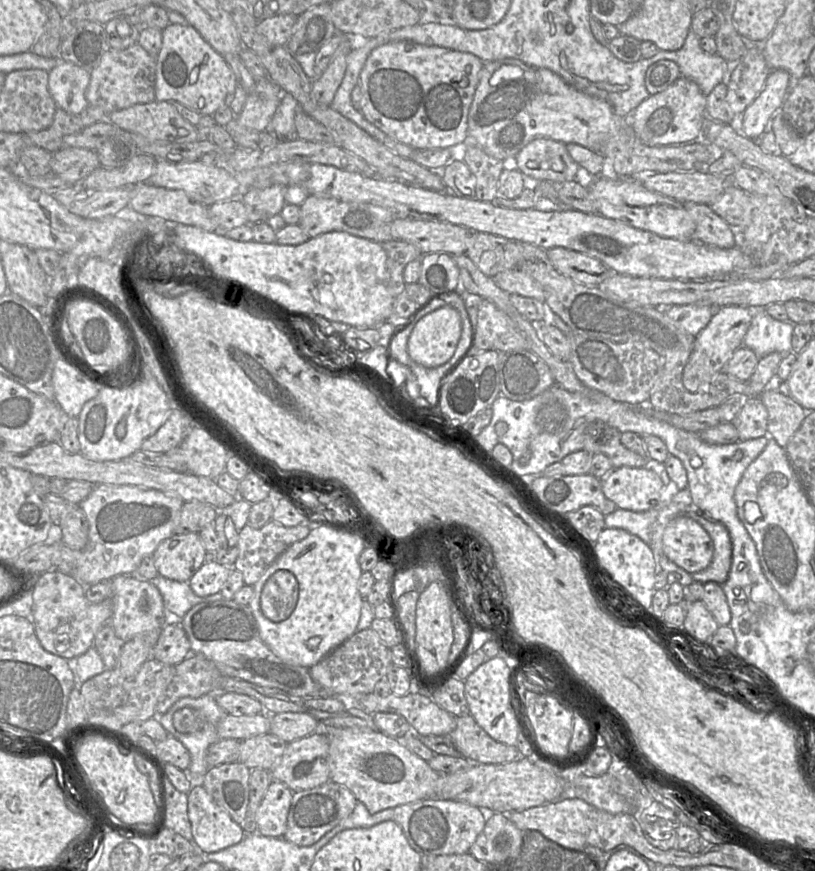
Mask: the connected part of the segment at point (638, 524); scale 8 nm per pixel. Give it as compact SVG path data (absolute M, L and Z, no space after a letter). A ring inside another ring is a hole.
M657 505L643 512L616 508L612 513L604 516L605 528L623 529L638 536L648 545L652 538L652 525L658 517Z

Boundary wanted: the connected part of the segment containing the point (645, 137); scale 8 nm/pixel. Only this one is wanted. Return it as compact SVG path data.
M680 76L667 89L649 95L629 117L630 125L638 139L648 146L666 146L689 143L701 138L703 119L706 116L706 96L697 83Z

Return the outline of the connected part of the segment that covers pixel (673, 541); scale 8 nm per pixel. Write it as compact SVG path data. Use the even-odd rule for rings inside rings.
M678 515L664 529L664 555L688 573L706 569L712 561L714 545L708 532L694 519Z

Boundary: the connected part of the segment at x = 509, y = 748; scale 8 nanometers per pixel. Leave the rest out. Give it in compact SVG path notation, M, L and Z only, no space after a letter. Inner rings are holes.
M471 714L457 717L456 727L448 737L460 756L471 763L503 764L520 757L515 745L495 741L476 723Z

